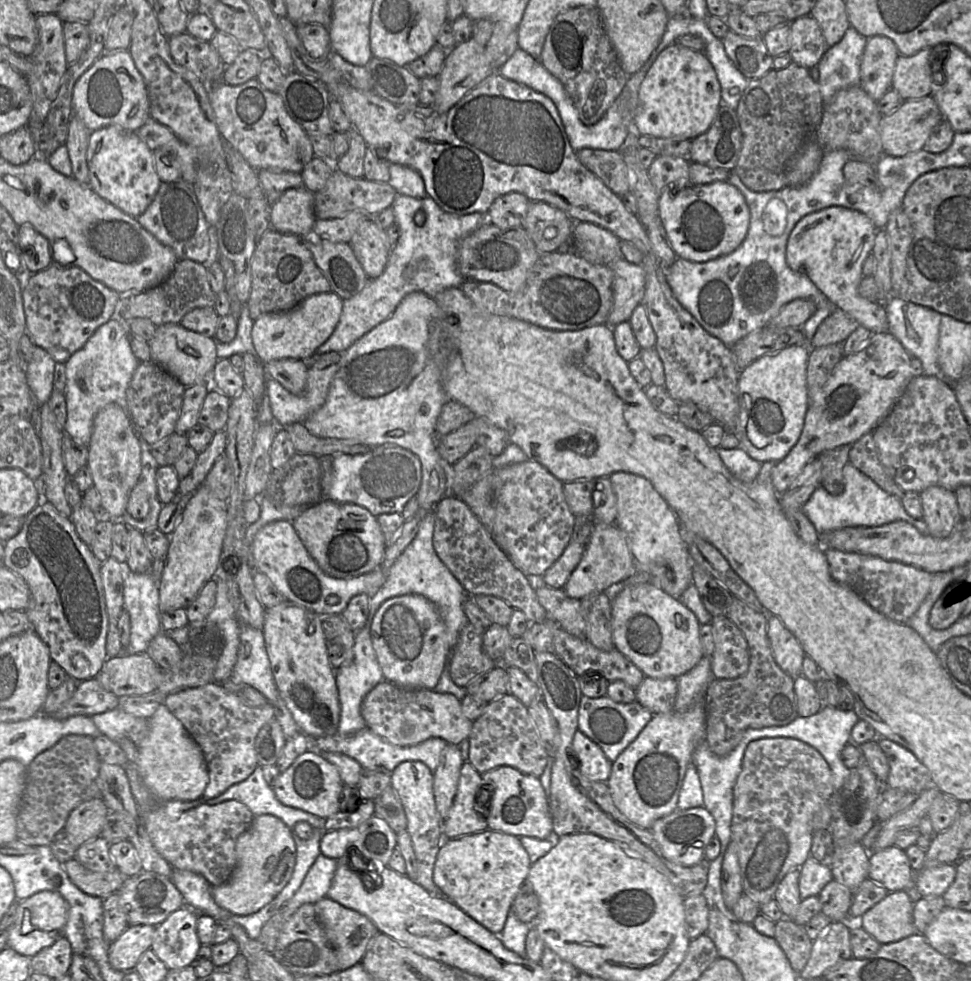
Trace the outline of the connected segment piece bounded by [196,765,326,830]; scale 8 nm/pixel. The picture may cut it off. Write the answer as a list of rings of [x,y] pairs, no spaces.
[[[258,765],[245,780],[230,786],[217,797],[206,799],[204,796],[196,799],[206,800],[215,805],[226,800],[237,800],[245,804],[255,815],[271,814],[279,817],[289,828],[299,821],[308,822],[314,829],[325,830],[325,819],[302,809],[283,804],[276,797],[273,787],[265,780],[262,767]]]

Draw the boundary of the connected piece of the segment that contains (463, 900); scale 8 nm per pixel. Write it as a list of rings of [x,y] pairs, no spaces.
[[[486,829],[453,839],[445,838],[434,864],[433,881],[443,897],[449,899],[467,915],[495,934],[504,929],[511,905],[527,879],[531,864],[529,855],[519,837]]]

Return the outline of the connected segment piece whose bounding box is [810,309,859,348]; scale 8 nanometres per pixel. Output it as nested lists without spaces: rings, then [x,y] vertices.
[[[834,309],[817,329],[810,348],[842,344],[859,324],[841,309]]]

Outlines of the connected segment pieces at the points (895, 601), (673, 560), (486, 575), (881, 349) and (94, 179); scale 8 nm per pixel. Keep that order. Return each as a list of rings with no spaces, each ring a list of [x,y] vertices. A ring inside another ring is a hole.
[[[824,548],[832,578],[854,590],[870,607],[888,619],[906,623],[918,610],[931,587],[933,574],[895,561]]]
[[[614,472],[609,480],[617,498],[615,525],[625,533],[638,568],[648,570],[650,582],[656,587],[680,599],[692,584],[693,562],[681,538],[676,514],[646,478],[628,472]]]
[[[445,495],[435,506],[433,547],[468,595],[492,595],[521,610],[530,623],[549,620],[540,605],[534,582],[518,570],[493,540],[489,531],[462,499]]]
[[[888,332],[873,333],[858,352],[843,356],[826,384],[815,396],[811,397],[799,440],[772,470],[772,483],[779,495],[785,492],[803,468],[817,459],[821,453],[842,445],[854,444],[863,435],[873,432],[878,427],[898,403],[913,378],[911,359],[912,356],[901,342]]]
[[[110,125],[93,131],[86,159],[90,176],[89,186],[93,191],[134,218],[145,212],[162,183],[155,169],[153,151],[131,130]]]

